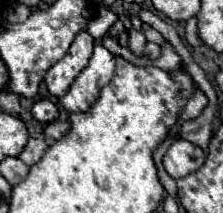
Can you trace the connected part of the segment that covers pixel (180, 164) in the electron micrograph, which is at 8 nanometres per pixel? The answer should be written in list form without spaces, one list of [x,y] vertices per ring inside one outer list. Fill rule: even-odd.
[[[177,139],[163,155],[163,167],[173,179],[179,179],[179,177],[185,177],[185,175],[197,171],[205,163],[205,157],[207,155],[201,147],[189,143],[189,141]]]

